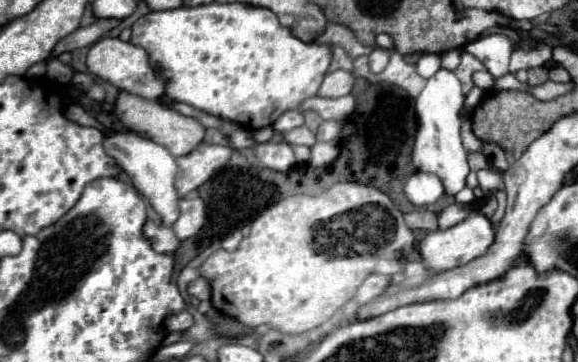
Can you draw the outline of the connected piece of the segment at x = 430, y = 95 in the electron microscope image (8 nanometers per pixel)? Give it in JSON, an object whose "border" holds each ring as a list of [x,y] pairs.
{"border":[[[439,68],[427,80],[427,86],[415,100],[417,136],[415,136],[415,146],[413,146],[413,154],[411,154],[413,164],[417,166],[417,170],[437,174],[441,178],[447,194],[451,194],[451,196],[457,194],[461,188],[465,188],[465,178],[469,174],[467,150],[463,148],[463,142],[461,142],[461,118],[459,118],[463,100],[465,100],[465,96],[461,92],[461,82],[447,68]]]}

